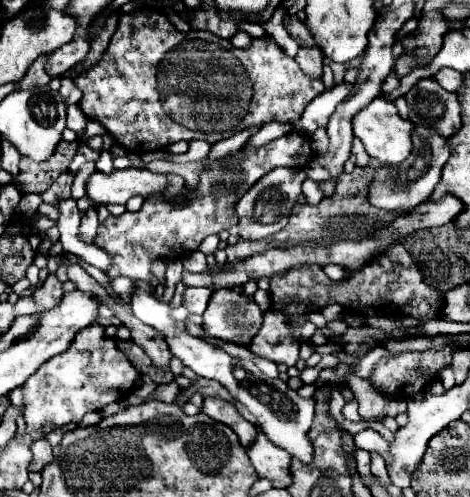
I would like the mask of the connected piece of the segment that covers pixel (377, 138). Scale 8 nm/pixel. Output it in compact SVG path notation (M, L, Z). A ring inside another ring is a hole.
M382 96L374 98L366 108L362 108L354 118L354 134L364 142L368 156L376 158L382 164L400 164L412 154L412 132L414 124L398 114L398 108L392 102L386 102Z

